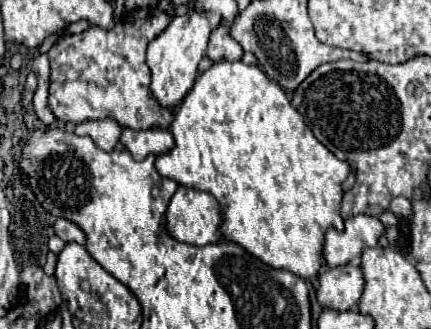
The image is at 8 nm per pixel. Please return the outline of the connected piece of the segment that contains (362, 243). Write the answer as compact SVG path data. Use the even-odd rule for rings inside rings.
M357 214L345 220L345 232L329 230L325 236L325 262L329 266L343 266L361 258L361 252L369 246L377 246L379 236L385 232L385 224L377 216Z

